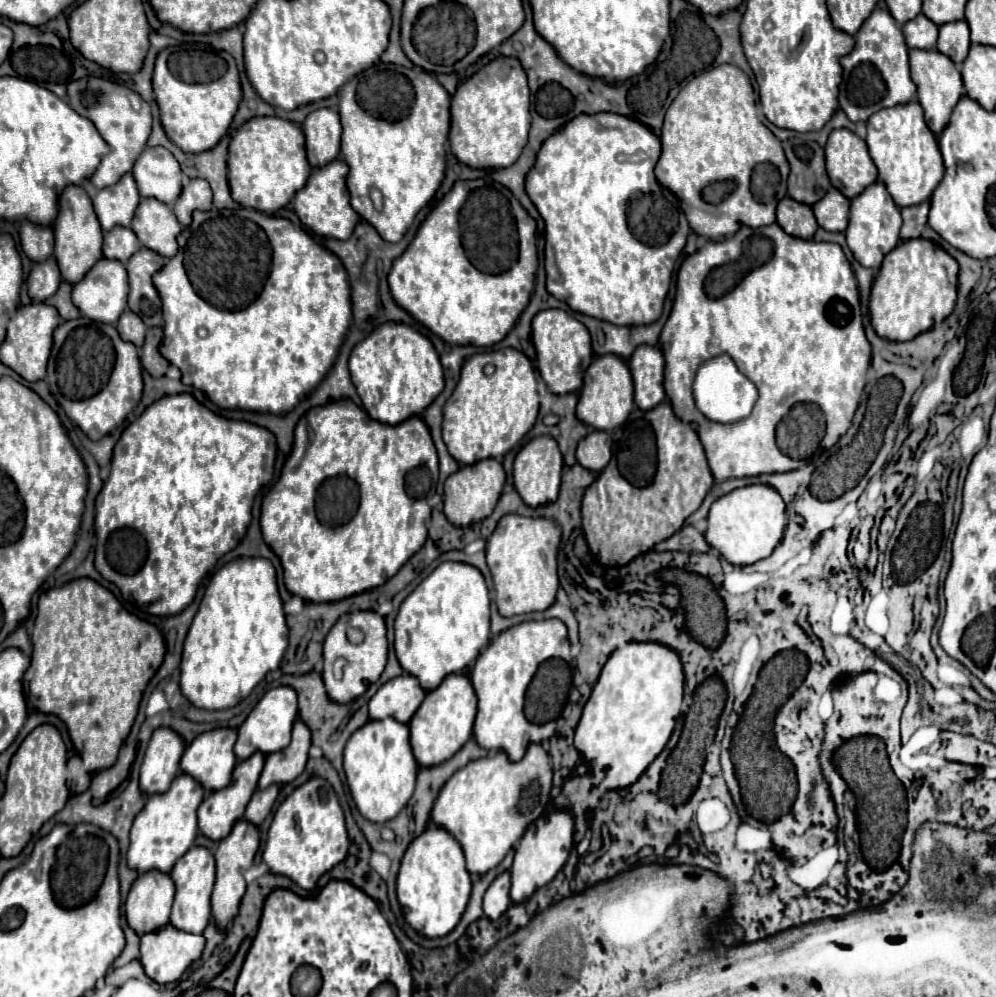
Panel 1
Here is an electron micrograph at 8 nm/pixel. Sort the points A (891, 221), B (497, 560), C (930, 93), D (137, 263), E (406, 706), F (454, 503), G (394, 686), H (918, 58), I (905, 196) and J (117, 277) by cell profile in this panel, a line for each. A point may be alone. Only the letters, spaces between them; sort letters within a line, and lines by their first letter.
A
B
C H
D
E G
F
I
J

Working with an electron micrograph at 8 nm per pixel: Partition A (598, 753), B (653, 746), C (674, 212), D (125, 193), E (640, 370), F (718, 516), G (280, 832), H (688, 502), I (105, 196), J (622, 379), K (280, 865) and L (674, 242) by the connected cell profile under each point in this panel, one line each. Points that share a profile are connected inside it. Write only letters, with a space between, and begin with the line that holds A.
A B
C L
D I
E
F
G K
H
J

